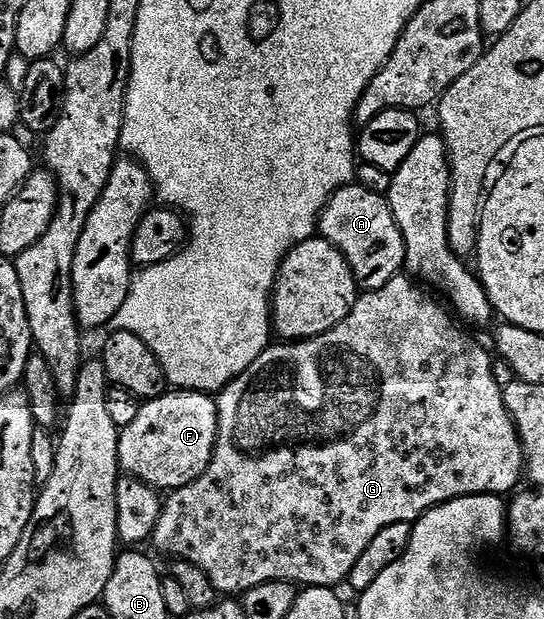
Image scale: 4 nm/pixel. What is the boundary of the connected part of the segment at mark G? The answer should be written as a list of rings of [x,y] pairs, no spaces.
[[[402,273],[391,277],[391,281],[387,281],[387,285],[383,285],[383,289],[375,289],[374,291],[366,291],[358,294],[351,313],[347,317],[343,317],[343,321],[339,321],[339,325],[335,325],[335,329],[331,329],[319,337],[298,339],[296,341],[277,341],[266,347],[265,352],[259,357],[255,357],[255,361],[251,361],[251,365],[242,375],[235,377],[235,381],[228,383],[216,396],[217,444],[213,450],[211,465],[194,483],[186,487],[180,487],[179,490],[172,492],[172,494],[164,500],[161,516],[153,530],[152,546],[157,546],[163,554],[169,555],[168,557],[182,559],[191,565],[197,565],[203,573],[207,573],[207,577],[211,581],[213,588],[215,588],[218,593],[224,593],[229,597],[240,596],[244,592],[255,589],[255,585],[263,585],[271,581],[283,581],[284,583],[304,585],[305,587],[336,588],[338,586],[337,583],[344,584],[346,580],[348,580],[351,569],[355,569],[355,561],[359,561],[359,556],[362,555],[363,549],[367,549],[367,545],[371,545],[371,541],[374,537],[383,529],[387,529],[387,525],[399,525],[400,523],[412,525],[416,523],[421,516],[426,515],[431,508],[438,507],[441,503],[446,503],[459,497],[467,497],[468,495],[504,496],[506,494],[505,491],[510,490],[509,492],[512,492],[514,490],[512,487],[515,486],[517,482],[522,482],[523,479],[525,450],[521,447],[521,439],[517,435],[517,427],[514,425],[511,413],[505,404],[505,392],[499,385],[495,385],[495,377],[493,376],[494,356],[492,354],[488,355],[488,353],[464,331],[466,328],[462,326],[448,310],[445,312],[432,297],[434,298],[424,286],[418,285],[408,274]]]

